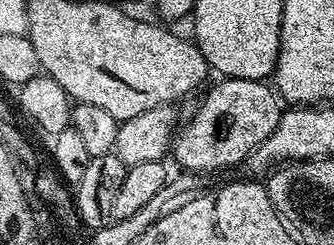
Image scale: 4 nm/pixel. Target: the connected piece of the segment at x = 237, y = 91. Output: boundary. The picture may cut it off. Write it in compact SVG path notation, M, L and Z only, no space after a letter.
M231 77L218 80L218 82L218 85L198 103L197 110L189 117L189 122L186 125L184 122L178 128L171 142L171 157L174 157L185 168L182 170L193 175L213 173L216 169L229 169L240 161L242 164L269 138L283 112L283 105L278 94L270 86L269 90L265 81L248 81Z

